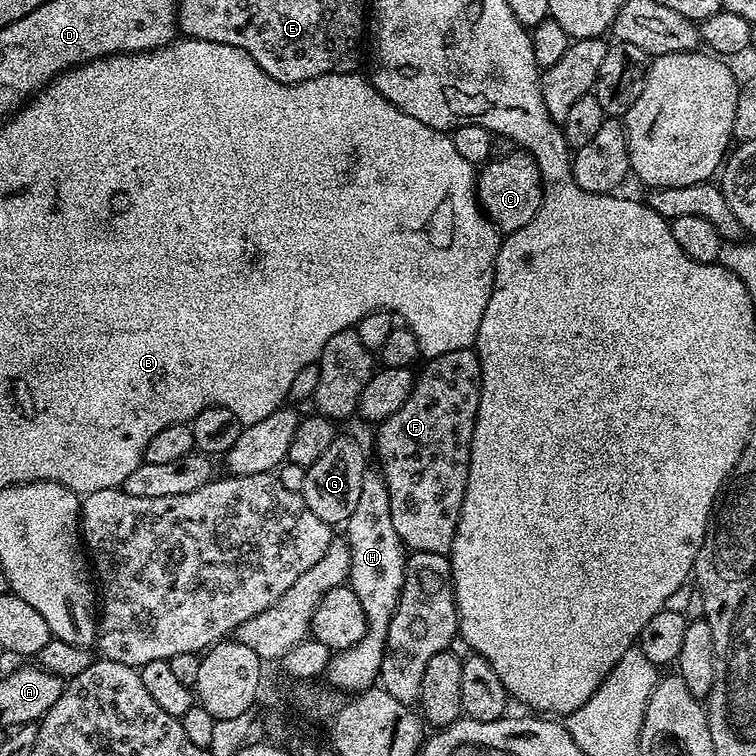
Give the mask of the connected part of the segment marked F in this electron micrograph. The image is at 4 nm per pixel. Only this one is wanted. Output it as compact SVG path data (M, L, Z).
M472 348L462 350L450 350L450 354L433 356L428 364L415 377L412 393L406 402L402 402L399 410L394 410L390 418L380 421L376 432L376 456L380 459L378 471L384 476L386 490L390 496L390 519L394 521L394 530L398 530L398 538L404 543L405 549L412 552L429 552L430 554L442 554L448 556L452 551L454 542L454 530L458 526L458 518L462 510L462 498L466 494L466 478L470 466L470 442L474 438L474 422L478 418L478 402L480 401L480 360Z

